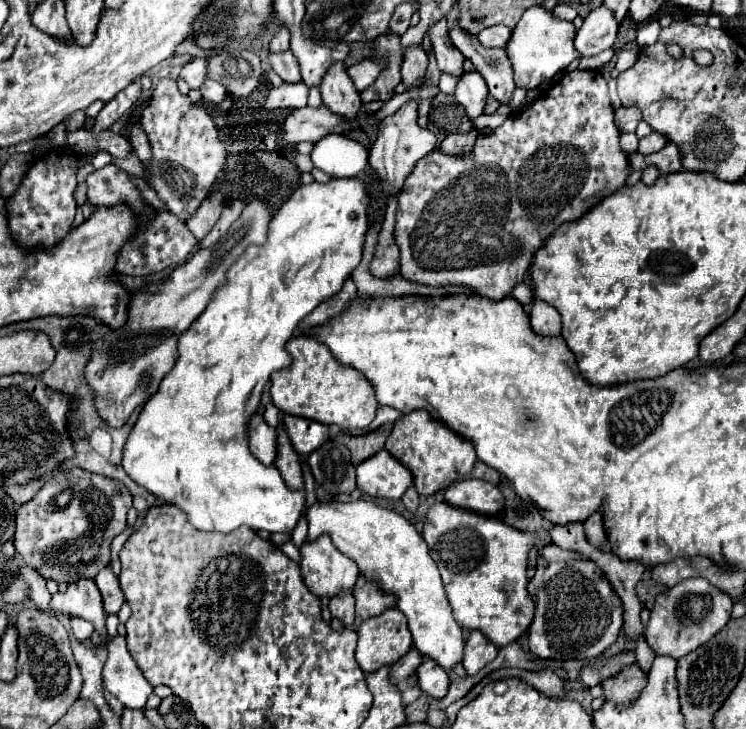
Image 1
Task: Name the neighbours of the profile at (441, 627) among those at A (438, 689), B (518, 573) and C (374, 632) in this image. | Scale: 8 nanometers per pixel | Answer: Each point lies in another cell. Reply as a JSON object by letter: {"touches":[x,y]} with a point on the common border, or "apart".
{"A":{"touches":[438,664]},"B":{"touches":[441,579]},"C":{"touches":[407,624]}}

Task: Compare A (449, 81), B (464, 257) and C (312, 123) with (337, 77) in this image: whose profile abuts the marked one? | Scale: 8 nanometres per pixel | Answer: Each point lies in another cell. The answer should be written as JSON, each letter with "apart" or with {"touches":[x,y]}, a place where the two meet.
{"A":"apart","B":"apart","C":{"touches":[334,113]}}

